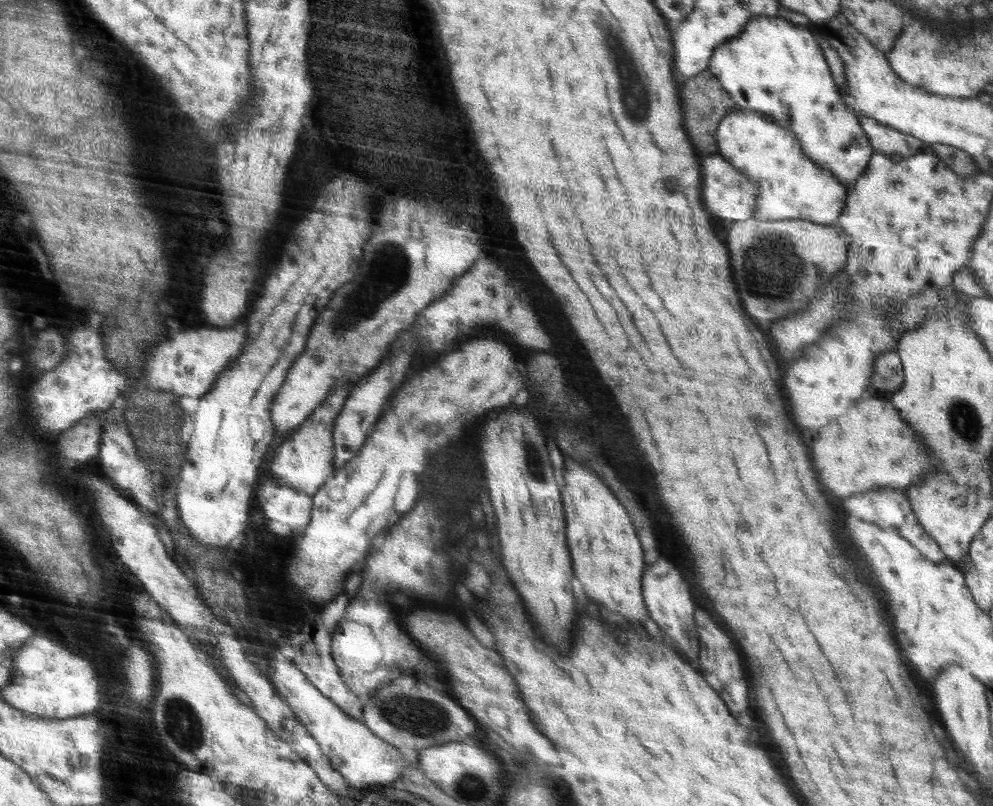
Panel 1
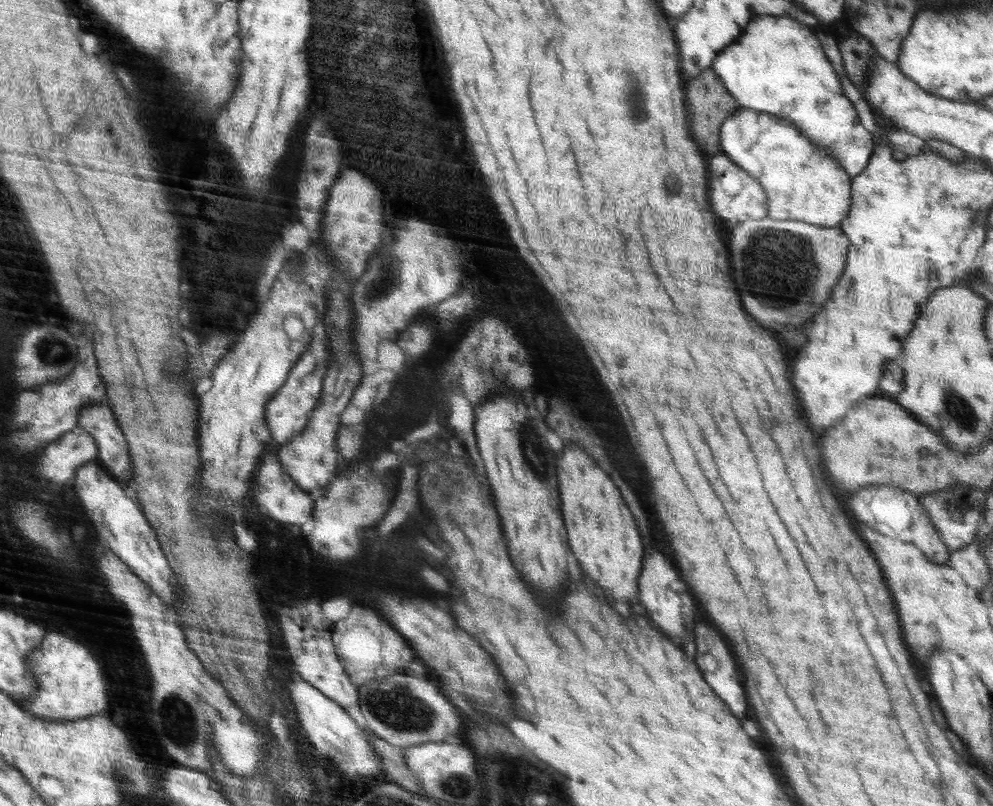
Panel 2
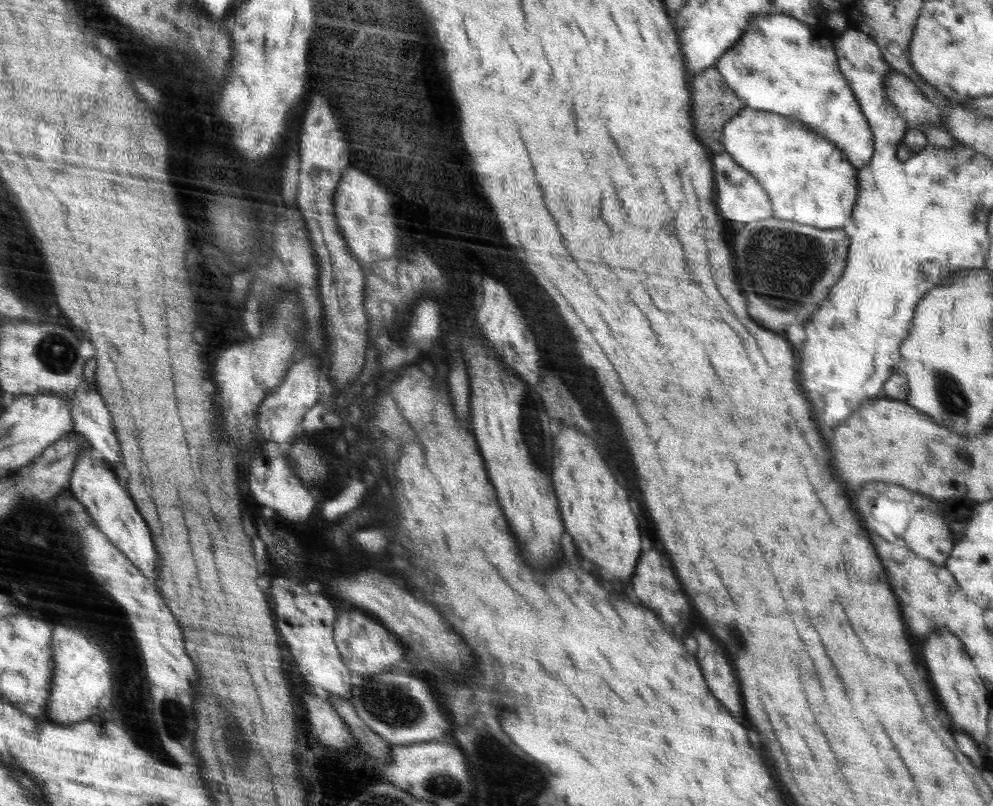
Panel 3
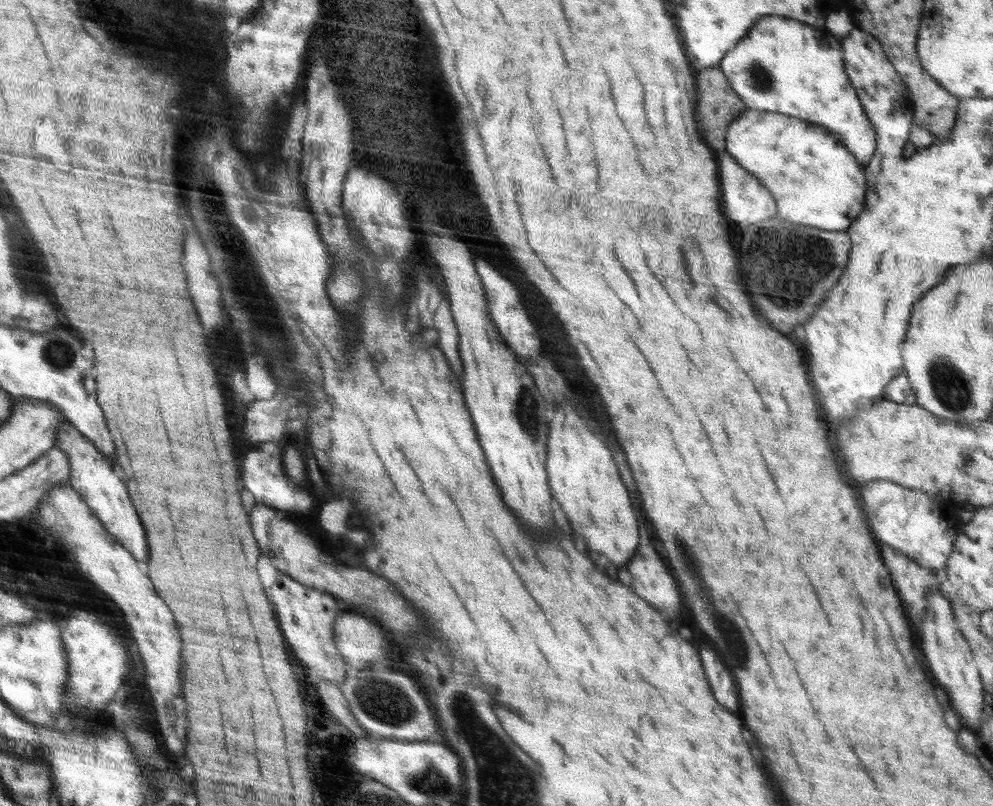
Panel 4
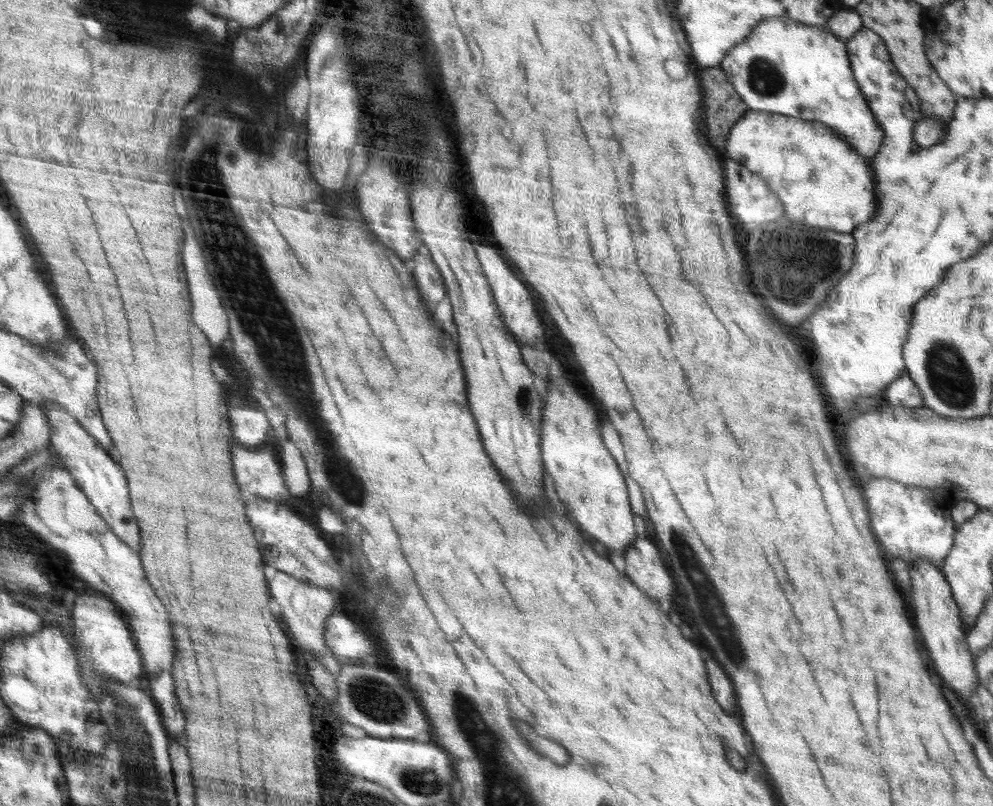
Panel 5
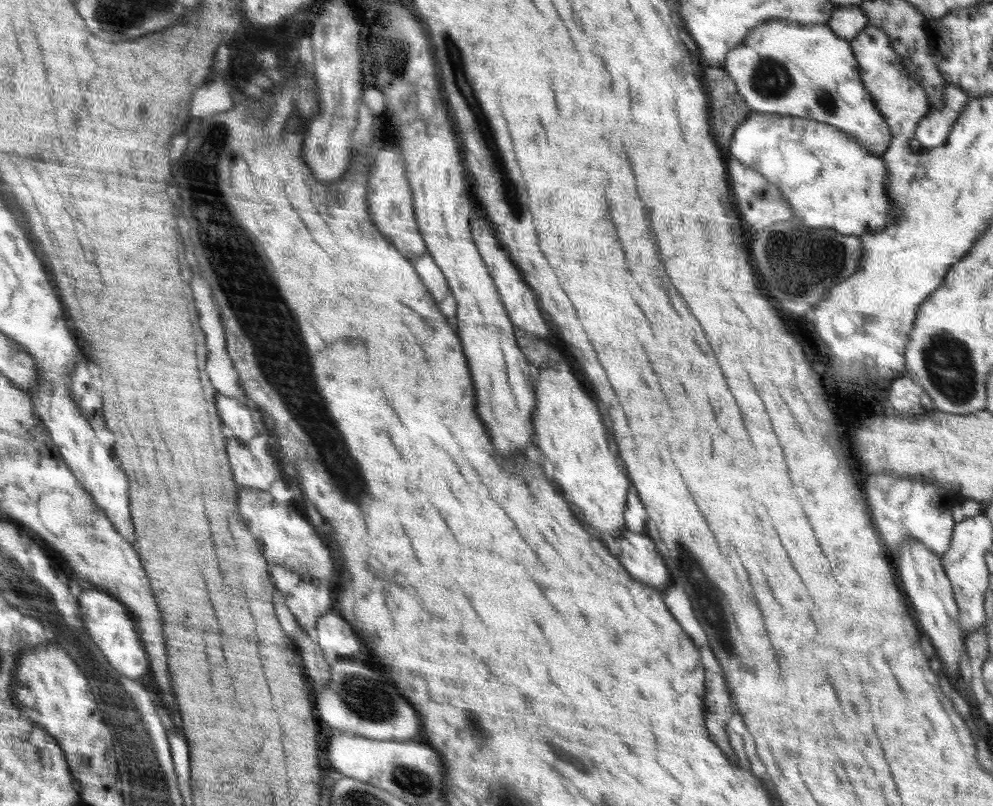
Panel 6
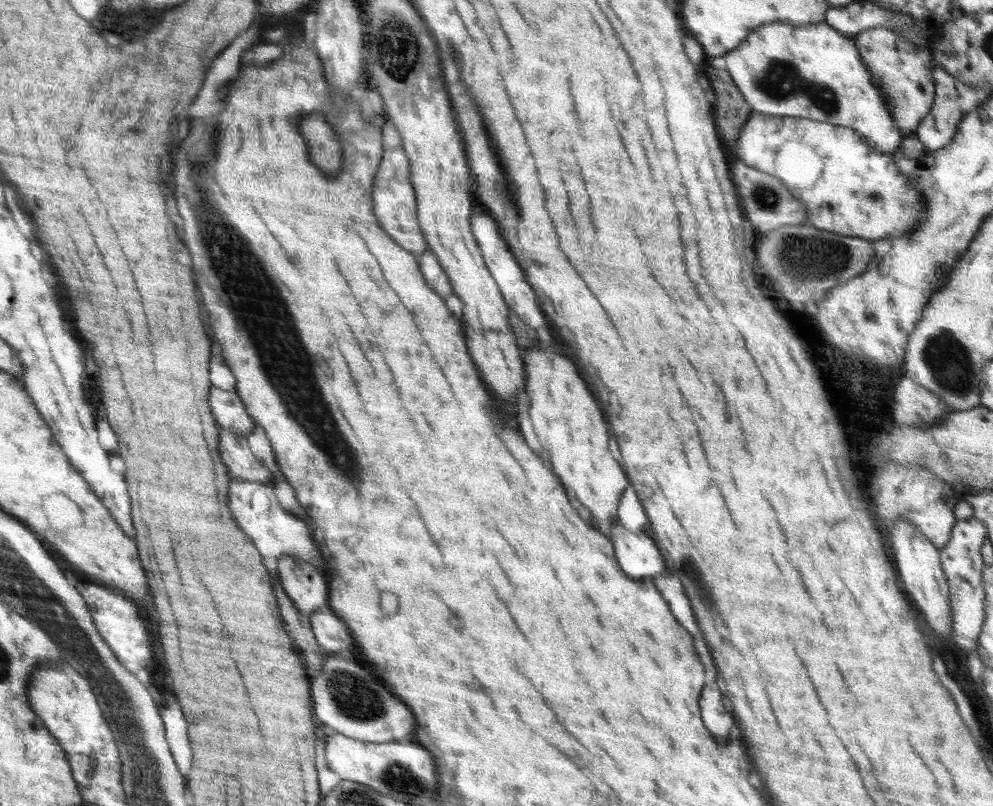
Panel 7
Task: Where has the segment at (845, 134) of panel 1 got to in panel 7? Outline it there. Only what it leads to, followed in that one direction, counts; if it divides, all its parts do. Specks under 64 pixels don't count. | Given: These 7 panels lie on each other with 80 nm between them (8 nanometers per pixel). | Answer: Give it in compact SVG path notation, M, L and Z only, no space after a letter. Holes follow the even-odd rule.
M780 21L761 24L747 34L734 50L723 55L723 58L732 81L756 113L774 117L809 118L852 128L865 138L868 146L886 154L892 154L902 142L889 104L883 98L879 84L872 82L872 75L860 56L853 37L842 34L824 21L800 26Z

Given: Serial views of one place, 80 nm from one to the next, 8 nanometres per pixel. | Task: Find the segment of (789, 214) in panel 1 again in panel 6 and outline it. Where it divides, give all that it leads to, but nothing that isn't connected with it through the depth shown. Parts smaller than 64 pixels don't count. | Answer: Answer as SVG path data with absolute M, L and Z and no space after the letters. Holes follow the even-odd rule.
M756 111L750 112L750 114L736 127L735 133L730 141L730 154L732 154L732 159L736 159L744 163L748 168L759 172L776 188L779 188L783 197L789 202L789 205L793 210L794 218L800 219L810 228L833 229L840 234L858 236L885 227L895 217L895 204L893 204L893 200L891 200L887 191L889 182L883 158L874 154L868 154L868 151L856 142L856 137L853 134L844 132L843 130L830 126L824 122L818 122L816 120L808 119L807 117L785 117L781 114L757 113Z

